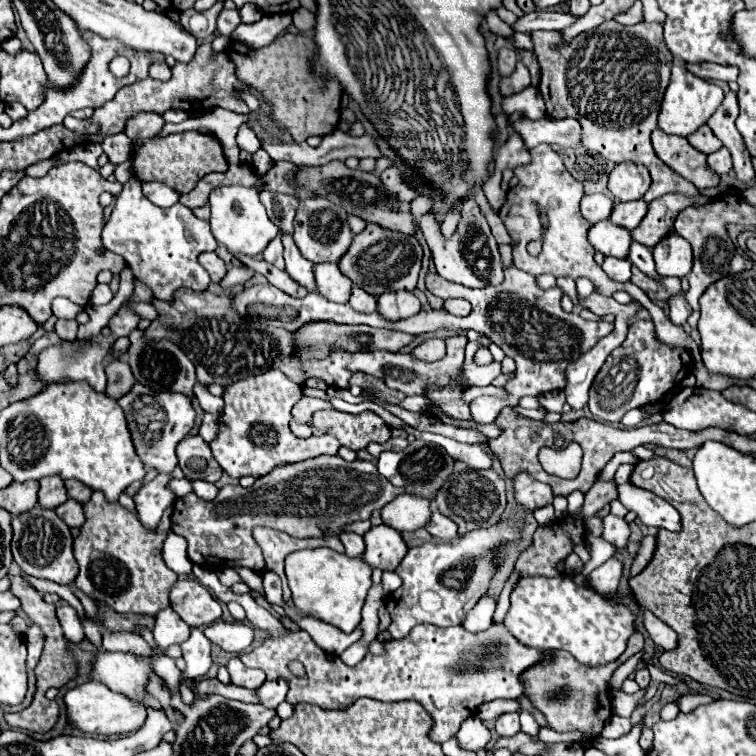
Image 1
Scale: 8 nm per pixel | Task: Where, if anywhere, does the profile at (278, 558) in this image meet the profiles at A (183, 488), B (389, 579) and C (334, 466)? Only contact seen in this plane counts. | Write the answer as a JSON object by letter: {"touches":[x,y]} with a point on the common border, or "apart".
{"A":"apart","B":"apart","C":{"touches":[283,532]}}

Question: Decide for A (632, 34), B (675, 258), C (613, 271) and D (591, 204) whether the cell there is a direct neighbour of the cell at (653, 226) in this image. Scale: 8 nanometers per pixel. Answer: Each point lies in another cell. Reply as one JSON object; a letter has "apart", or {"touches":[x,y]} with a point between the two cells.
{"A":{"touches":[675,192]},"B":{"touches":[662,238]},"C":"apart","D":"apart"}

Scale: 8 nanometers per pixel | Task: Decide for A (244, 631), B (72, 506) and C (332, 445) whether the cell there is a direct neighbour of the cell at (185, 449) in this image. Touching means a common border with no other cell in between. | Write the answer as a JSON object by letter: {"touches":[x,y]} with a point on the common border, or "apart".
{"A":"apart","B":"apart","C":{"touches":[215,458]}}

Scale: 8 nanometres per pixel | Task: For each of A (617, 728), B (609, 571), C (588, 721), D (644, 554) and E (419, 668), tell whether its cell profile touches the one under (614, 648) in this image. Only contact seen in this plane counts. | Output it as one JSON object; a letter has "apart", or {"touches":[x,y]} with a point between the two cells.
{"A":"apart","B":{"touches":[600,590]},"C":{"touches":[601,665]},"D":"apart","E":{"touches":[523,641]}}

